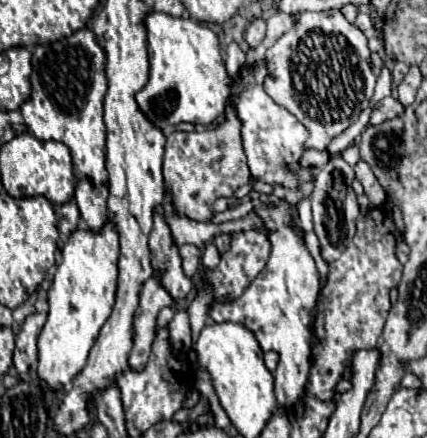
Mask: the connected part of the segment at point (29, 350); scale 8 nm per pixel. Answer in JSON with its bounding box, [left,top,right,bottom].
[16,312,46,372]

